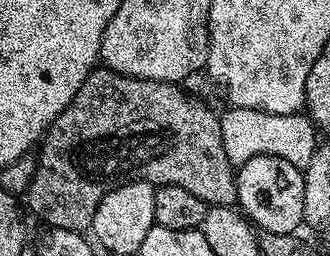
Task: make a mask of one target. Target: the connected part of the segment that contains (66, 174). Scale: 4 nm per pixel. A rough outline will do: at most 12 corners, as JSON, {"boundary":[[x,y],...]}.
{"boundary":[[93,69],[24,194],[81,234],[123,181],[234,205],[219,114]]}

